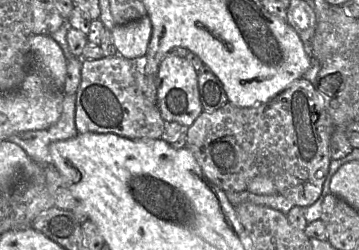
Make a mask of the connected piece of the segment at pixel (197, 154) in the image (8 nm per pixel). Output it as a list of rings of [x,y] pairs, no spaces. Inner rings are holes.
[[[300,78],[265,103],[253,107],[239,107],[227,102],[221,108],[203,111],[187,128],[187,145],[204,176],[224,192],[241,192],[258,175],[269,177],[277,194],[293,202],[295,206],[312,205],[322,197],[323,185],[329,172],[332,157],[330,138],[334,122],[324,101],[312,82]]]

